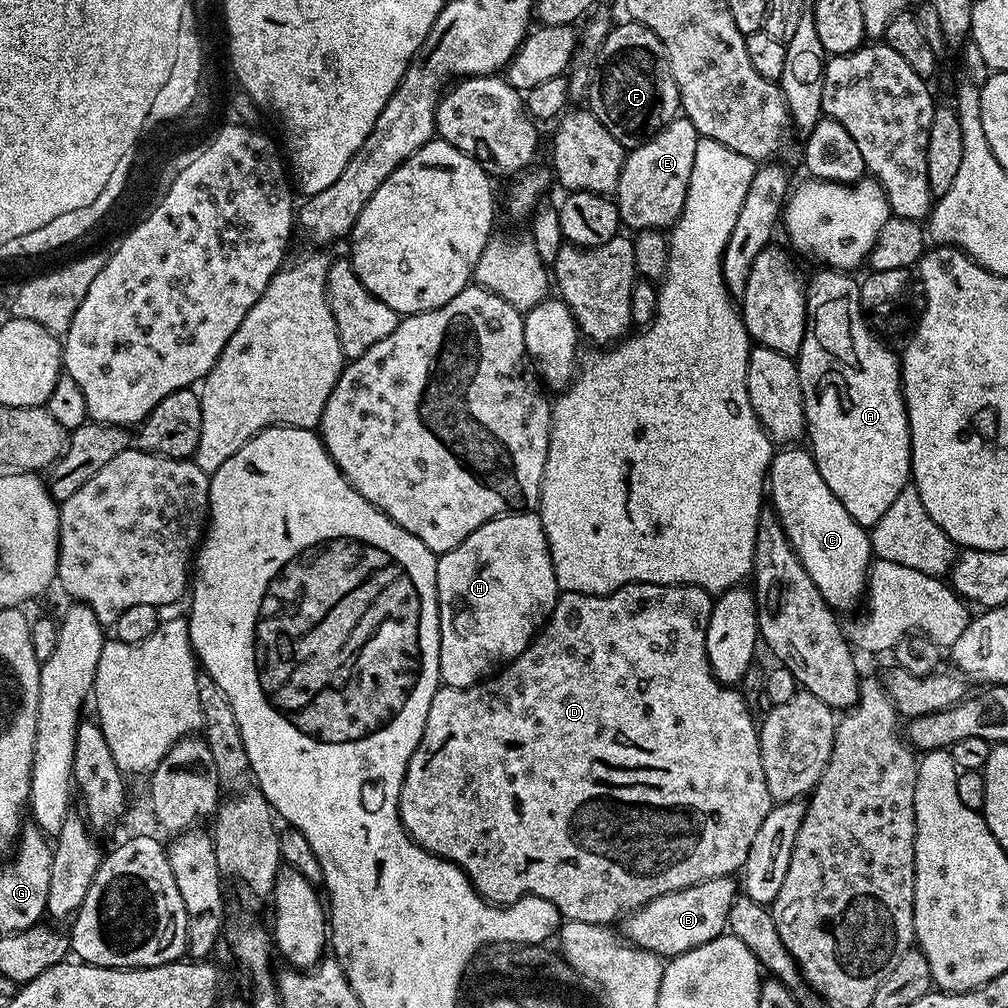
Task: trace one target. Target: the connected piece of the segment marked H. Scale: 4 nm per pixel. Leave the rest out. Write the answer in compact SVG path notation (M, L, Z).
M535 511L509 512L502 516L495 516L487 520L478 530L474 530L454 550L439 553L436 561L436 601L440 603L440 679L449 688L469 688L471 684L478 684L481 680L493 675L497 670L509 665L531 646L541 628L548 622L554 606L558 589L554 578L554 566L550 558L550 550L546 542L544 527L539 515Z

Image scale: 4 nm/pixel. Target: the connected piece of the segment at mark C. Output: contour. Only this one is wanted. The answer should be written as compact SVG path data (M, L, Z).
M804 446L781 447L773 455L772 465L768 467L766 488L770 493L772 511L782 522L782 530L786 530L790 538L790 546L794 546L802 566L806 566L806 574L814 578L814 586L818 586L822 598L840 614L858 607L859 604L861 607L868 586L868 570L874 563L872 537L869 529L854 522L854 518L846 514L846 506L842 506L842 502L834 498L834 490L830 490L830 486L826 486L826 481L822 479L822 474L818 474L818 466L811 451Z

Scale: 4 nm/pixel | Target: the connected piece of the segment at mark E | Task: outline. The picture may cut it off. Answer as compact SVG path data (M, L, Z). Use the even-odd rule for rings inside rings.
M680 114L662 131L648 137L625 155L622 174L614 193L620 222L625 229L671 229L684 209L690 170L694 170L694 154L700 139L688 117Z

